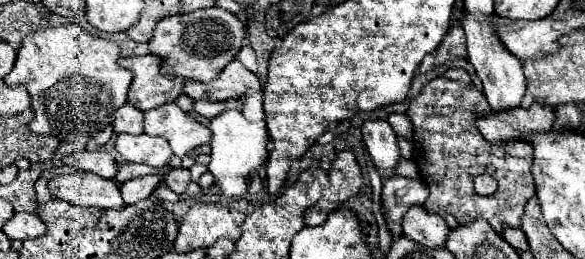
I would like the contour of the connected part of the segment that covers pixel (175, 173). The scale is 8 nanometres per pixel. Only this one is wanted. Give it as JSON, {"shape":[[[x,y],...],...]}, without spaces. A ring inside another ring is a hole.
{"shape":[[[187,168],[171,170],[171,172],[167,174],[167,178],[165,178],[165,184],[167,184],[173,192],[177,192],[177,194],[185,194],[189,182],[191,182],[191,172],[189,172]]]}

